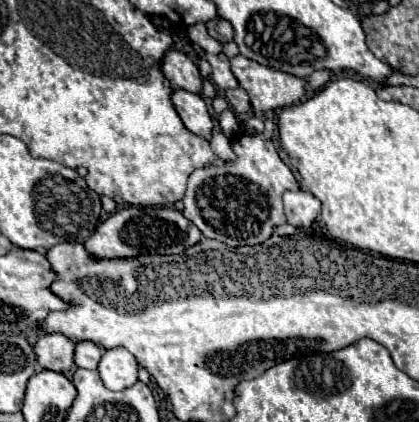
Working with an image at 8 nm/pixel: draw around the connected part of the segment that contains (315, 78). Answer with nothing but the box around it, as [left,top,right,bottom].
[306,69,330,91]

